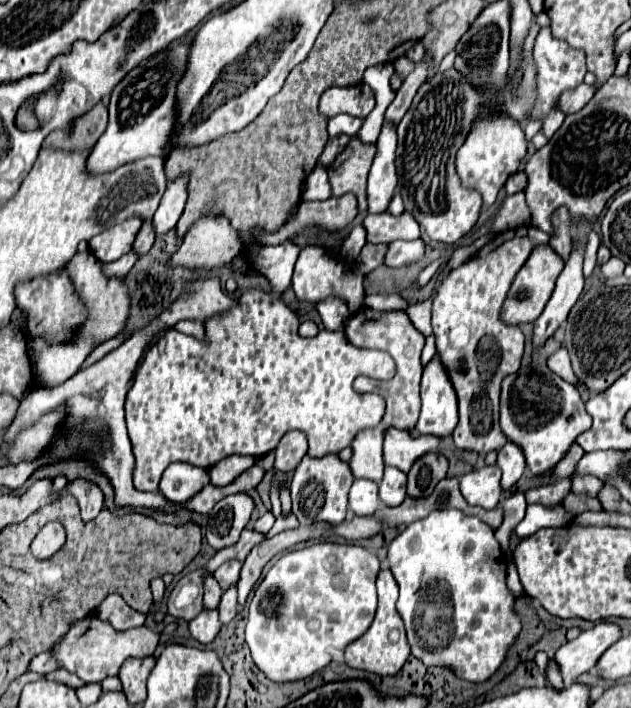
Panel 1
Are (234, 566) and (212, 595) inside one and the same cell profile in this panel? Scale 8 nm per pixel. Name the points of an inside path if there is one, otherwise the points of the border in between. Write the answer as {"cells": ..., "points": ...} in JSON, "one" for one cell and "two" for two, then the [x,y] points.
{"cells":"two","points":[[213,573],[214,578],[218,581],[218,584],[220,585],[220,588],[223,591]]}

